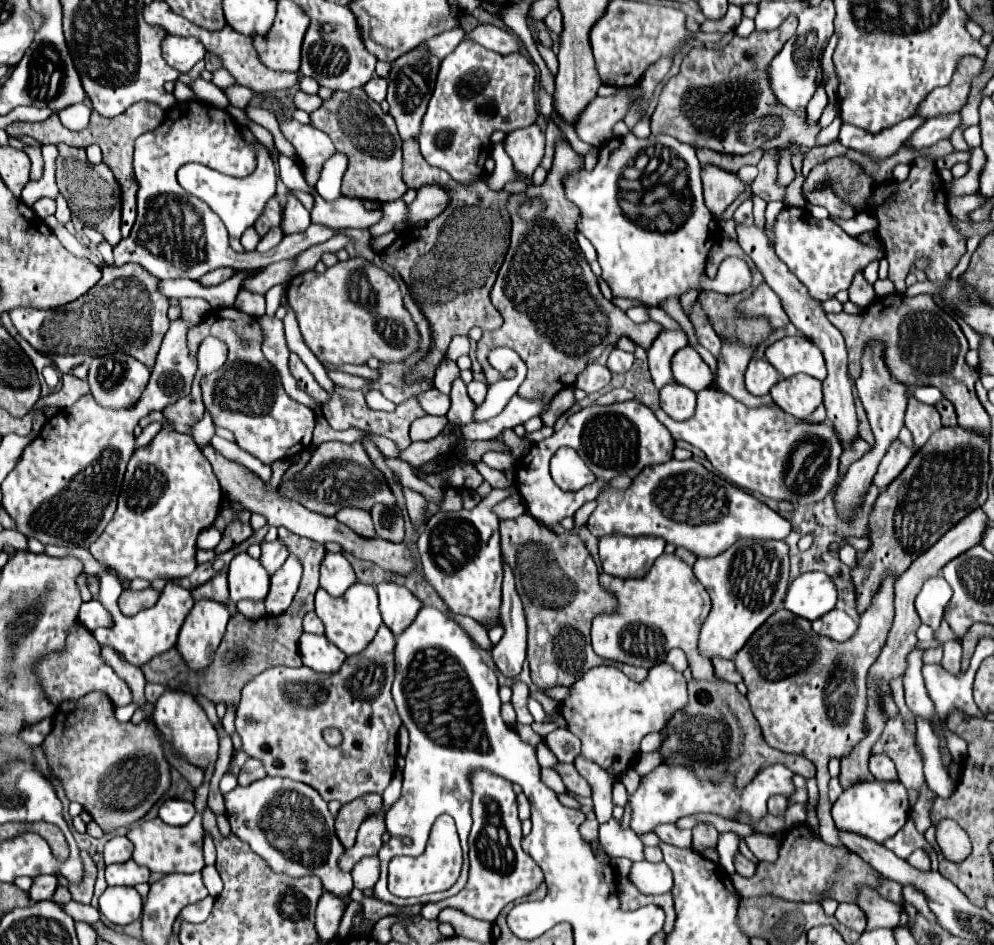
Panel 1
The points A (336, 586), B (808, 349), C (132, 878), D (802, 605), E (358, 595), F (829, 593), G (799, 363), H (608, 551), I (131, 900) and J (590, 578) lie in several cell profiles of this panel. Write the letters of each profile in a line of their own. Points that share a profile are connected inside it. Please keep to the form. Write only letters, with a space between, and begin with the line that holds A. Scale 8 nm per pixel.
A
B G
C
D F
E
H
I
J

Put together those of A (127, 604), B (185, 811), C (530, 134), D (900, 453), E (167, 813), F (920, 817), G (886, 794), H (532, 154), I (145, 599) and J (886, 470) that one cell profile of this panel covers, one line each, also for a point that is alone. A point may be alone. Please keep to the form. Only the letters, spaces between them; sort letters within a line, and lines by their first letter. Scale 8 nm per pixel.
A I
B E
C H
D J
F
G

